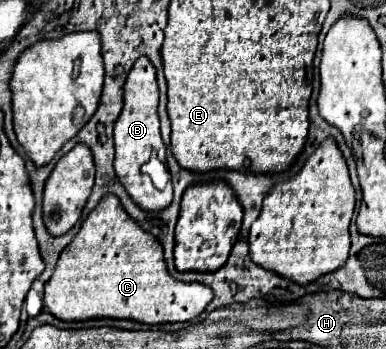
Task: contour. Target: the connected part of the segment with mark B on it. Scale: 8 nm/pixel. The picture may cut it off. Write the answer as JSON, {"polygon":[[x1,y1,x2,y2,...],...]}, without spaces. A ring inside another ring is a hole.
{"polygon":[[140,57,134,67,128,73,128,79,124,83,124,107,120,111,120,117,114,123,114,171,128,191,128,195,134,199,136,205,140,205,144,211,162,211,172,201,172,187,156,189,148,175,140,173,140,165,148,161,150,151,156,149,160,159,166,159,166,147,160,137,160,121,158,121,158,81,156,81,156,69,150,63,148,57]]}

